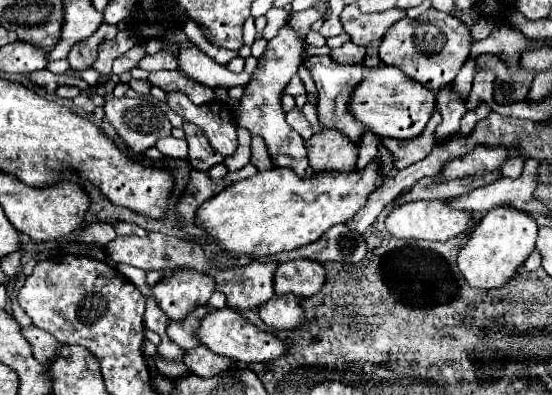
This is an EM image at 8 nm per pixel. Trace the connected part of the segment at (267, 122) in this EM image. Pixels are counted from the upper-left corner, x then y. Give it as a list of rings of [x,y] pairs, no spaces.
[[[283,26],[283,30],[279,30],[279,34],[267,42],[267,48],[261,54],[257,68],[251,74],[251,82],[245,86],[247,92],[243,94],[241,104],[235,110],[235,118],[237,124],[241,124],[241,128],[247,128],[251,134],[259,134],[265,138],[273,166],[287,166],[295,170],[299,176],[307,174],[309,168],[305,142],[303,138],[299,138],[299,134],[295,134],[295,130],[291,130],[291,126],[287,126],[281,98],[291,76],[295,76],[301,66],[303,40],[305,38],[299,32],[295,32],[291,26]]]

